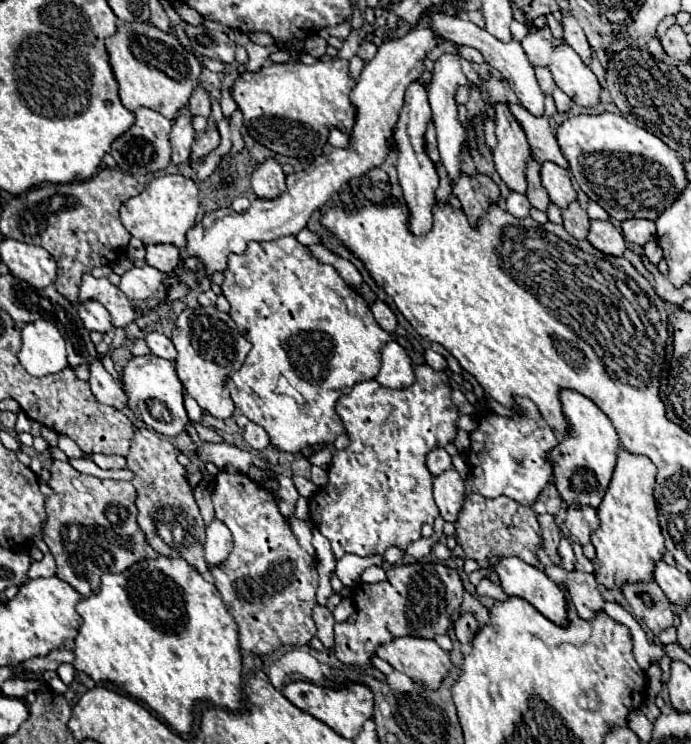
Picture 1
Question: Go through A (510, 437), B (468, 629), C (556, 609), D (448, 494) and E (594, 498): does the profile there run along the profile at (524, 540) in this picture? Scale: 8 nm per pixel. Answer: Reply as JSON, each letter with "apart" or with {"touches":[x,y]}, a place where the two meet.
{"A":{"touches":[501,496]},"B":"apart","C":{"touches":[520,559]},"D":{"touches":[461,506]},"E":"apart"}

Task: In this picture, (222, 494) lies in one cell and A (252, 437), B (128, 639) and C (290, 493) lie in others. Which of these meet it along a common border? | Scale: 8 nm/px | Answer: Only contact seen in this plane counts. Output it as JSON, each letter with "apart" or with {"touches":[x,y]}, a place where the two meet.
{"A":"apart","B":{"touches":[229,612]},"C":{"touches":[278,507]}}

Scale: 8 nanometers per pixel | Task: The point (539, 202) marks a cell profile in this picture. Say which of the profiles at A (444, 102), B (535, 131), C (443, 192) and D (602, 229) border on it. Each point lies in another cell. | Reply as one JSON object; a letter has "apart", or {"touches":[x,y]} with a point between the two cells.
{"A":"apart","B":{"touches":[536,157]},"C":"apart","D":"apart"}

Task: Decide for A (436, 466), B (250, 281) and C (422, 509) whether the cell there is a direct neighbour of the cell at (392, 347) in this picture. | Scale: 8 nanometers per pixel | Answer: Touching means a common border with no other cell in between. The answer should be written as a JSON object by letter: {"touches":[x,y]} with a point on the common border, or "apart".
{"A":"apart","B":{"touches":[380,356]},"C":{"touches":[397,388]}}

